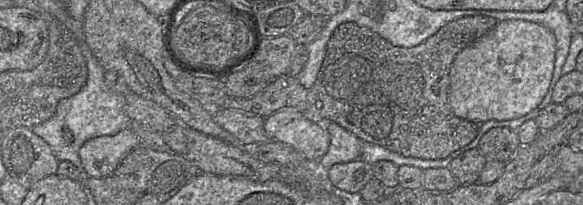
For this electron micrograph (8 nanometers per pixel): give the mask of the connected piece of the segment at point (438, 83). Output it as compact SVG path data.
M464 16L449 22L436 34L412 48L393 46L369 28L354 22L342 23L328 41L322 66L310 88L302 86L296 77L285 74L273 79L267 87L252 97L227 97L221 107L264 118L282 108L292 107L312 121L333 121L362 141L379 145L402 156L443 159L471 143L481 125L454 114L449 103L451 65L457 54L493 29L497 22L487 16Z

